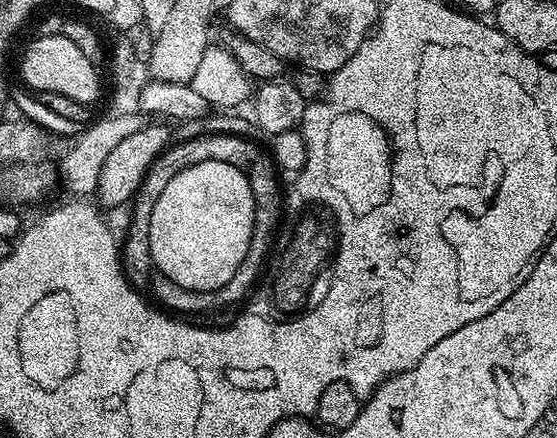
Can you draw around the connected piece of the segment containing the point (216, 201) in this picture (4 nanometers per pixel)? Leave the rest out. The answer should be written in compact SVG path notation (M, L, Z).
M203 160L170 178L150 214L150 254L157 273L195 292L213 292L242 266L254 226L250 182L226 162Z

